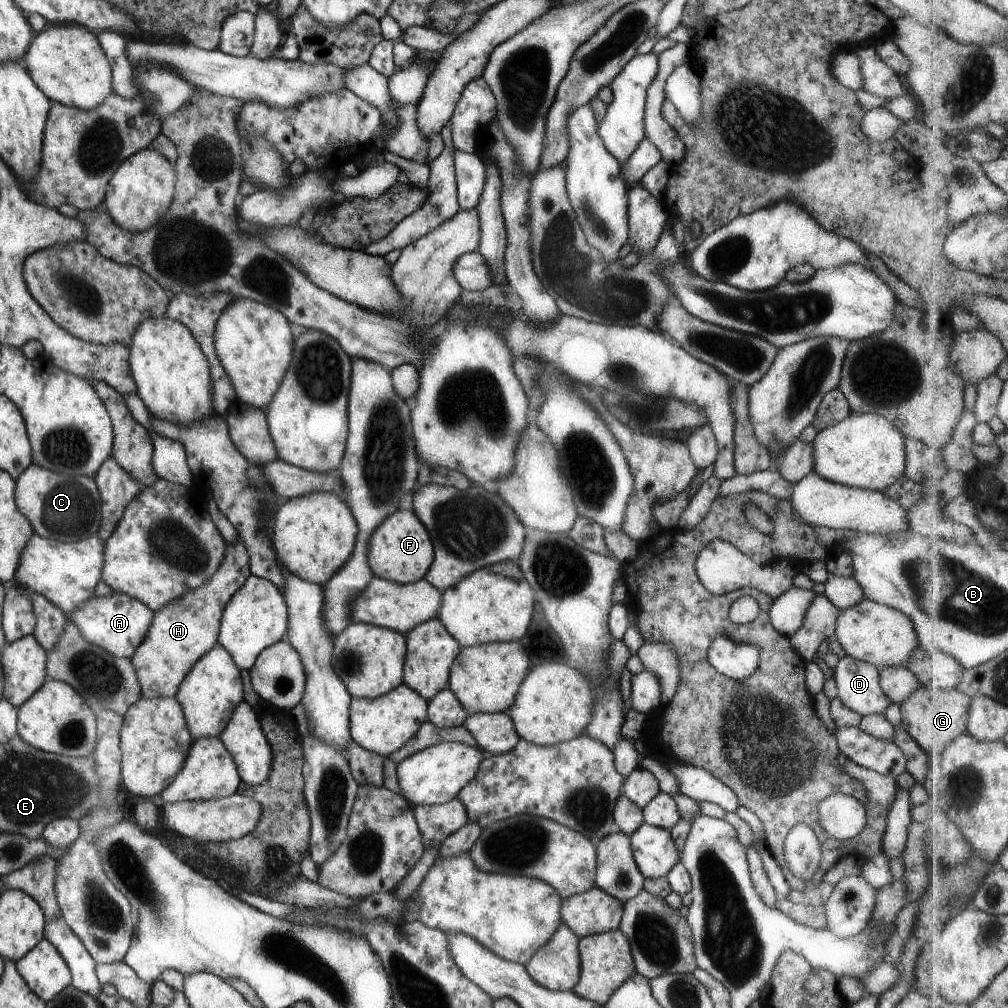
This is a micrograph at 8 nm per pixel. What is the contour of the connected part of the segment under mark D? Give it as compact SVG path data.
M846 655L834 668L834 680L844 706L858 714L883 714L892 703L880 686L880 670L875 664Z

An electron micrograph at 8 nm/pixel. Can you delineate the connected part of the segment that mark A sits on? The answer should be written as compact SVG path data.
M112 593L112 596L92 596L76 610L66 612L66 618L74 622L80 628L82 636L93 644L100 646L115 657L132 658L134 650L140 646L150 624L154 618L154 611L142 604L140 600L130 597L127 594Z

